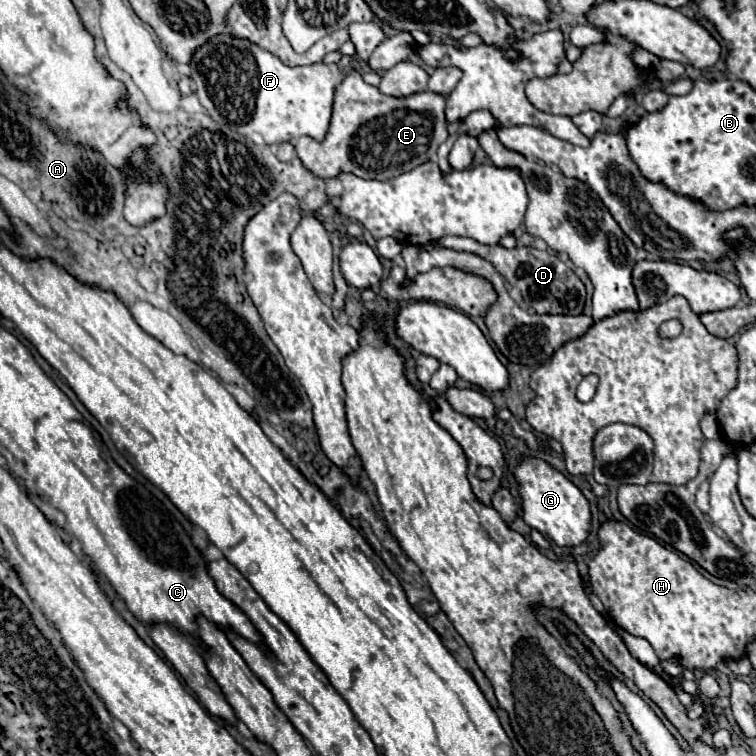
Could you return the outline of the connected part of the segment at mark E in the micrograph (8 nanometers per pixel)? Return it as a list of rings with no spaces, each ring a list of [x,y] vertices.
[[[350,70],[334,90],[334,110],[326,138],[318,142],[300,136],[296,154],[318,178],[336,178],[340,172],[352,172],[360,178],[388,180],[436,158],[438,146],[448,138],[444,108],[444,94],[424,90],[408,98],[392,98],[366,84],[358,70]]]

